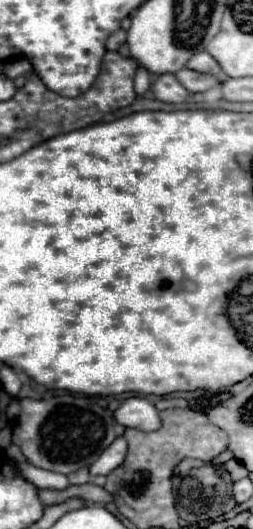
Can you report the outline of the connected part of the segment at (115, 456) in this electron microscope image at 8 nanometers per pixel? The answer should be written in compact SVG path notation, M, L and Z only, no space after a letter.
M120 436L116 438L102 454L100 458L90 466L90 474L92 476L106 476L110 474L114 468L118 468L126 458L126 440Z

